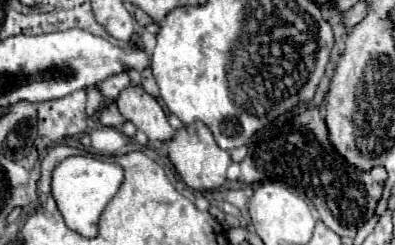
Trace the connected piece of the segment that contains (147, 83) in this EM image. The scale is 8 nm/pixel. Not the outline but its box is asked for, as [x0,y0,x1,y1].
[142,68,160,98]

